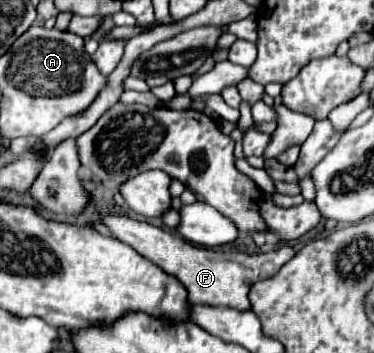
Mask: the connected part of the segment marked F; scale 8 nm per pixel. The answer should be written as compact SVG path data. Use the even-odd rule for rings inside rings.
M103 216L101 222L109 228L109 232L129 244L143 258L157 264L165 274L175 276L187 290L189 302L209 302L209 306L233 306L237 310L249 310L249 288L273 274L295 256L291 246L283 246L269 254L243 254L243 252L215 252L201 246L195 246L181 238L179 234L165 232L149 222L139 222L129 216Z

